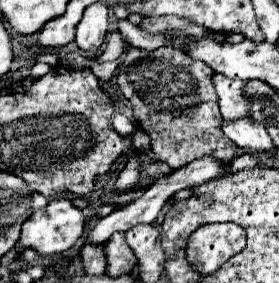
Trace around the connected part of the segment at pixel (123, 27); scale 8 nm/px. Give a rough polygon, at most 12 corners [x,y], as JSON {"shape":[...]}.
{"shape":[[126,19],[118,31],[130,47],[152,51],[166,43],[166,35],[150,35]]}

